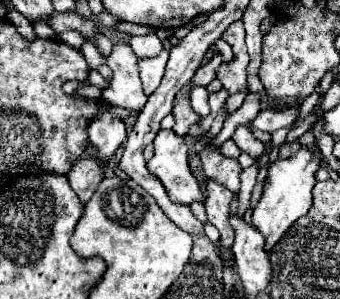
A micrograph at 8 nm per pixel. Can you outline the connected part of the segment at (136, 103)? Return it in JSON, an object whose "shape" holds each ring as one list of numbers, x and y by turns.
{"shape":[[118,43,114,45,112,55,106,59,106,65,112,69,114,77,110,87,102,93,102,99,108,105,118,105,124,109,140,111,146,105,146,95,140,85,138,75,138,59,130,45]]}

